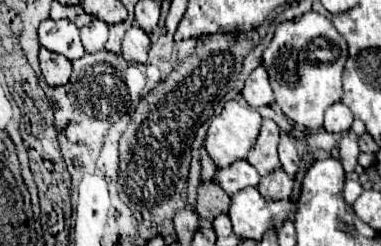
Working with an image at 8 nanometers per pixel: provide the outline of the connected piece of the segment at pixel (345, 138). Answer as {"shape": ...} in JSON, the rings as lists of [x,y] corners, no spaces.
{"shape":[[[344,133],[338,139],[338,151],[340,151],[340,161],[344,165],[344,171],[350,173],[354,171],[356,163],[358,163],[358,155],[360,155],[360,147],[358,147],[358,139],[352,133]]]}

